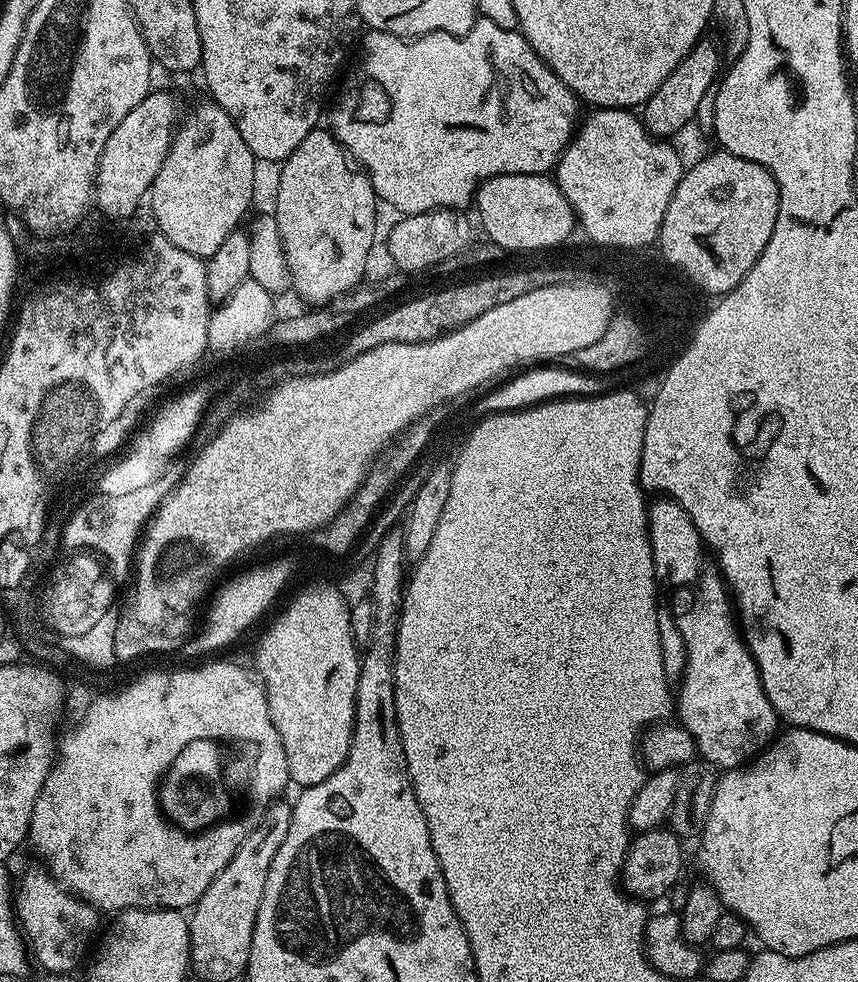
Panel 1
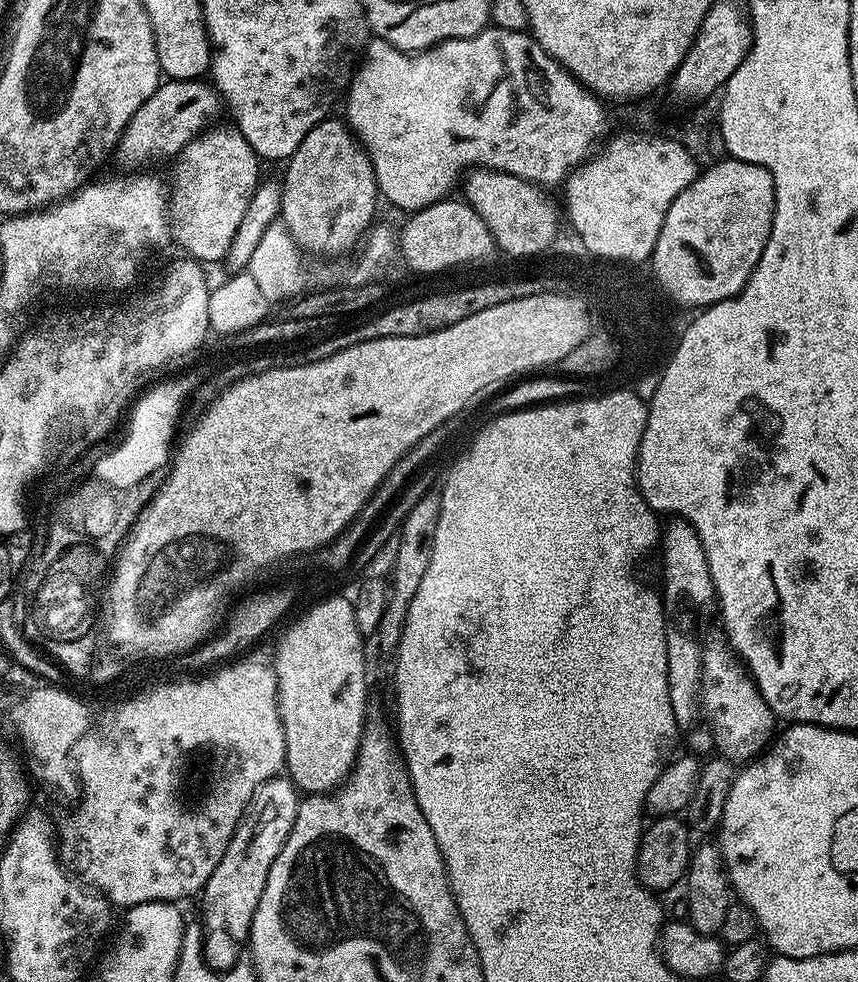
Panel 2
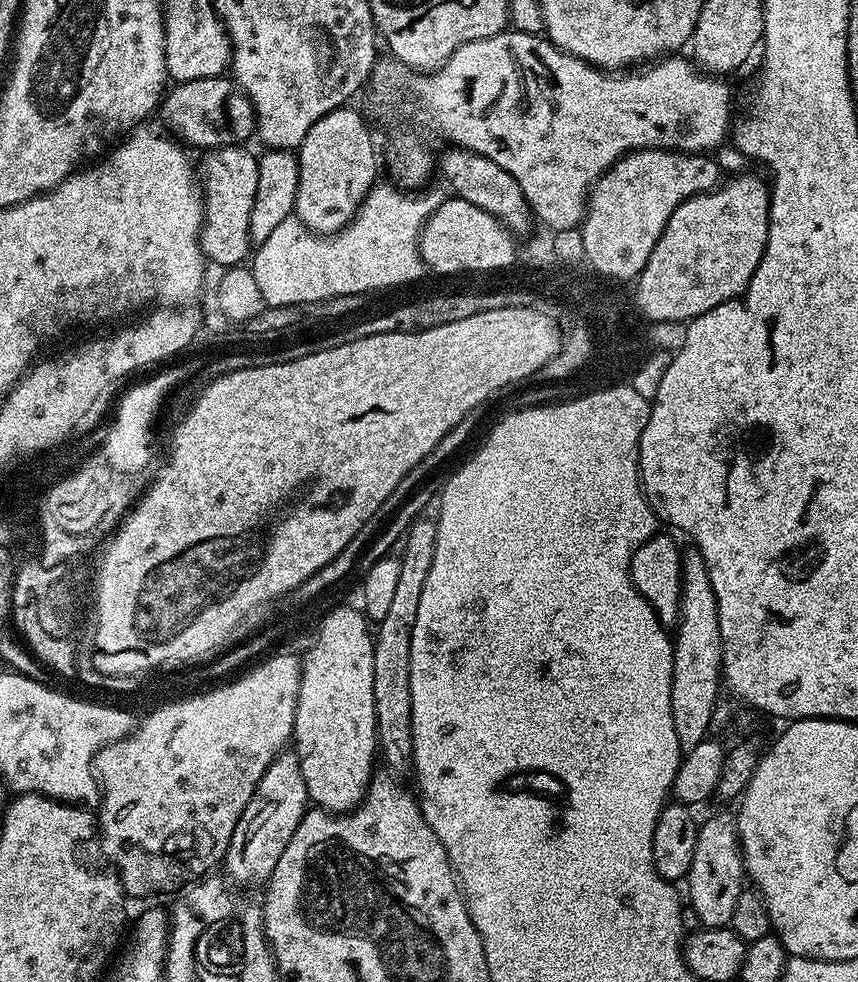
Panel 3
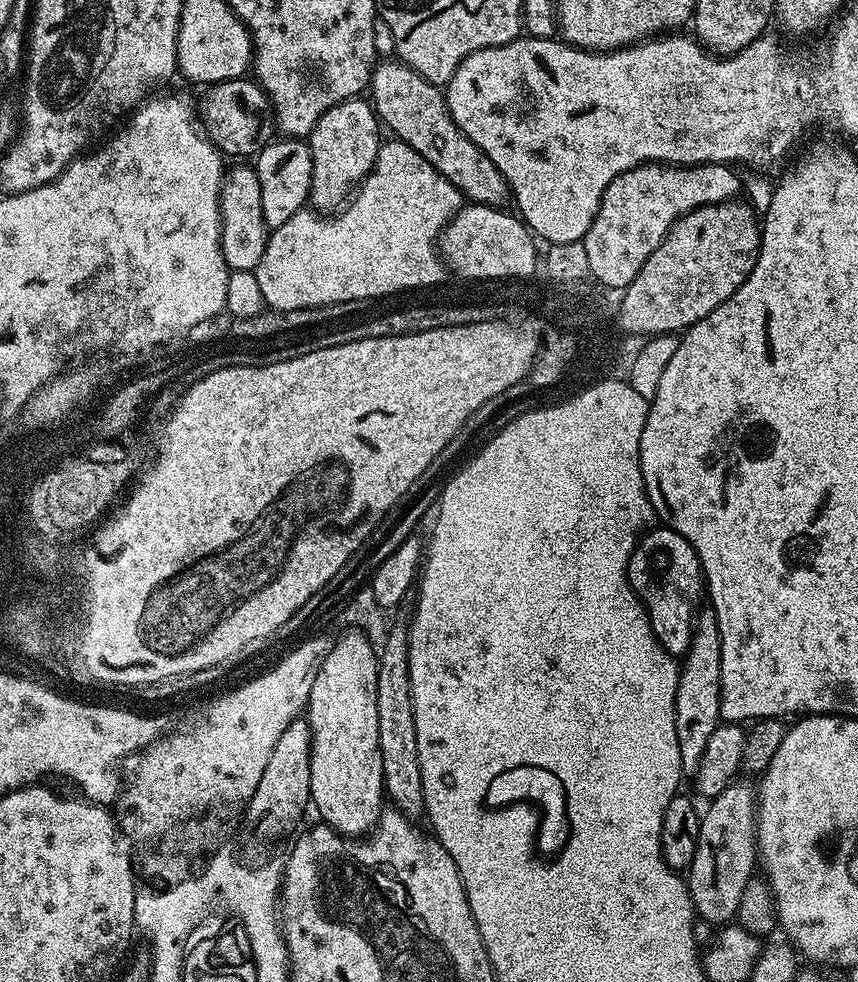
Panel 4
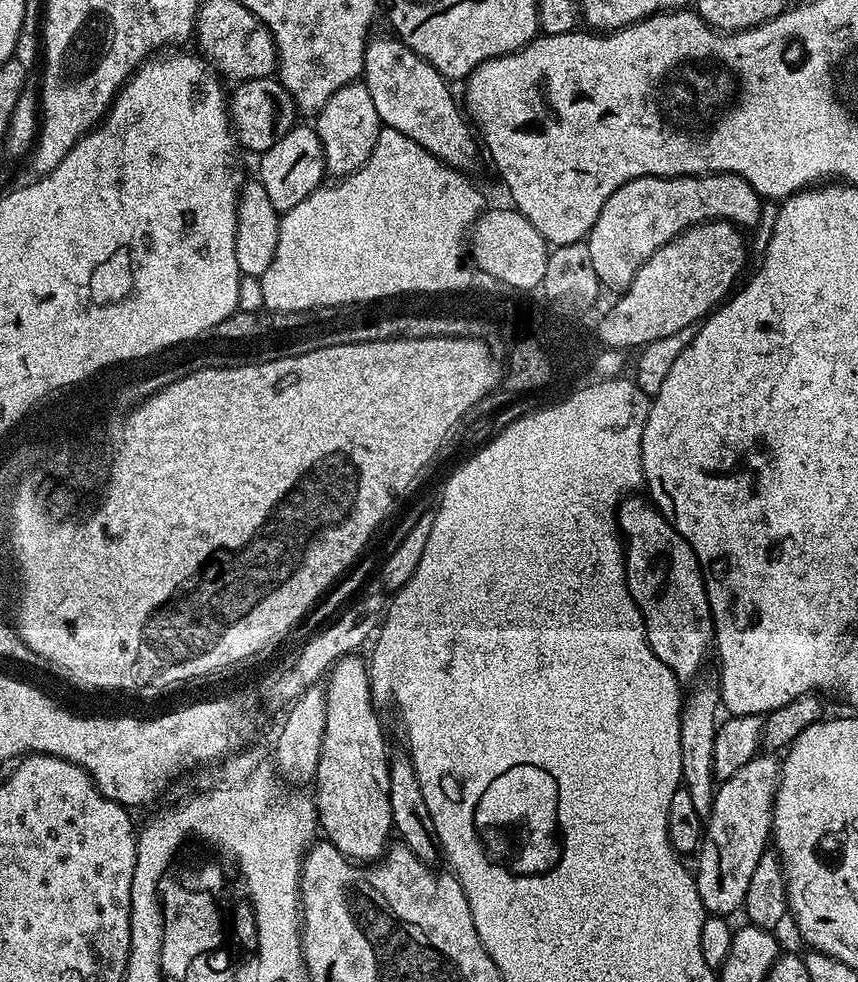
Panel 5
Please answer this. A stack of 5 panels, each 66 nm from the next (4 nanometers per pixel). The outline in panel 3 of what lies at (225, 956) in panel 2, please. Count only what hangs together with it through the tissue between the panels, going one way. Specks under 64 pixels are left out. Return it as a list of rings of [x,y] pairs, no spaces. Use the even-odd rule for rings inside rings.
[[[285,750],[266,766],[266,774],[262,774],[242,818],[238,818],[238,826],[234,826],[230,846],[222,861],[223,875],[237,889],[248,888],[251,884],[267,885],[274,874],[274,866],[278,866],[278,858],[282,858],[282,850],[286,850],[286,842],[294,838],[294,830],[298,830],[298,822],[302,822],[309,808],[306,782],[296,753]]]

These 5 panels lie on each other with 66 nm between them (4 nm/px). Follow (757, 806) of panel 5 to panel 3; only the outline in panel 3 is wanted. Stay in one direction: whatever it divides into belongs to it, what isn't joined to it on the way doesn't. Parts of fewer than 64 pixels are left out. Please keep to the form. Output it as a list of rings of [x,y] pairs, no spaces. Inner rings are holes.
[[[731,815],[729,816],[712,816],[708,821],[701,823],[696,829],[696,845],[694,846],[694,858],[690,862],[690,870],[686,877],[686,885],[688,884],[688,896],[686,892],[686,900],[692,903],[692,912],[701,921],[699,922],[705,928],[723,928],[730,925],[730,914],[734,914],[734,902],[738,902],[738,894],[745,887],[746,873],[744,871],[744,857],[740,851],[740,838],[736,831],[736,821]]]

